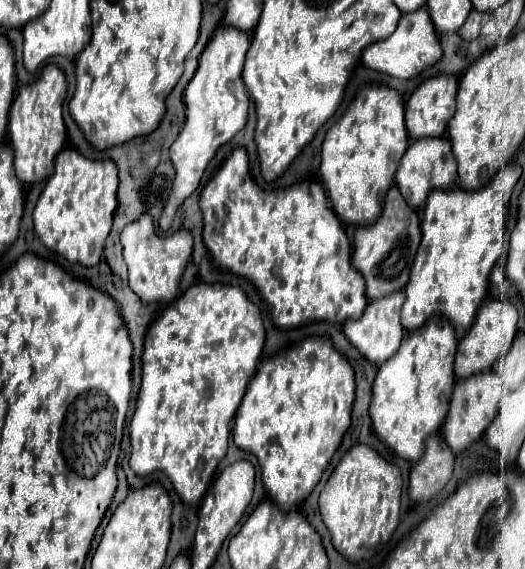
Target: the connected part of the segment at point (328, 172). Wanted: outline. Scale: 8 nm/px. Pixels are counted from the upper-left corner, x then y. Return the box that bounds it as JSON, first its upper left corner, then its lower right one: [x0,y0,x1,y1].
[321,86,409,226]

